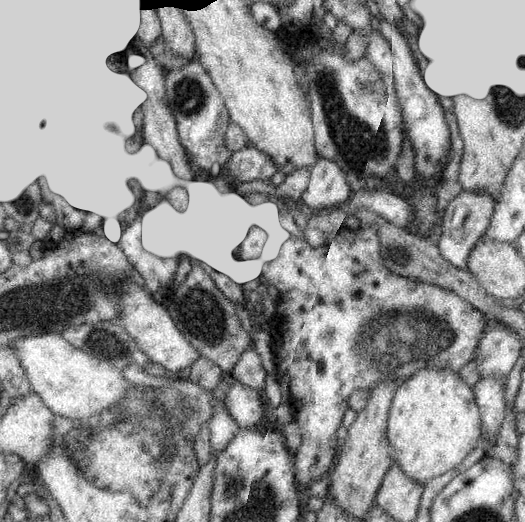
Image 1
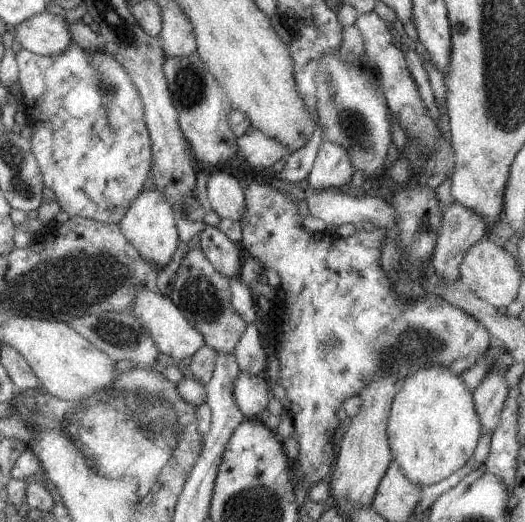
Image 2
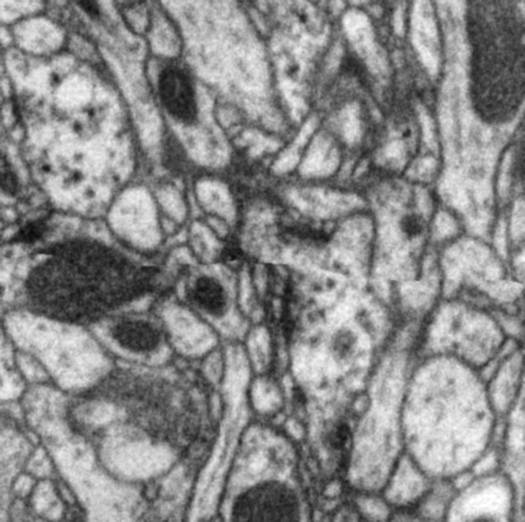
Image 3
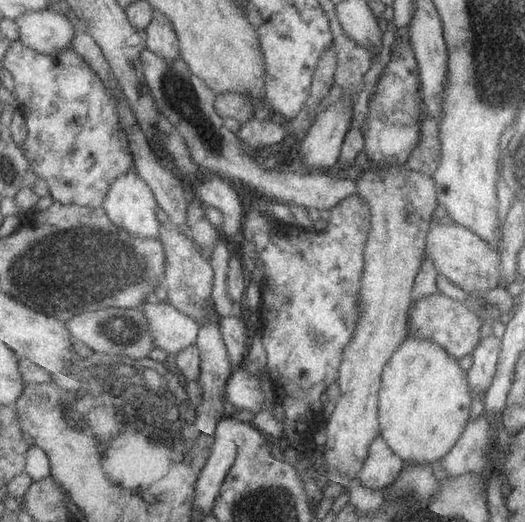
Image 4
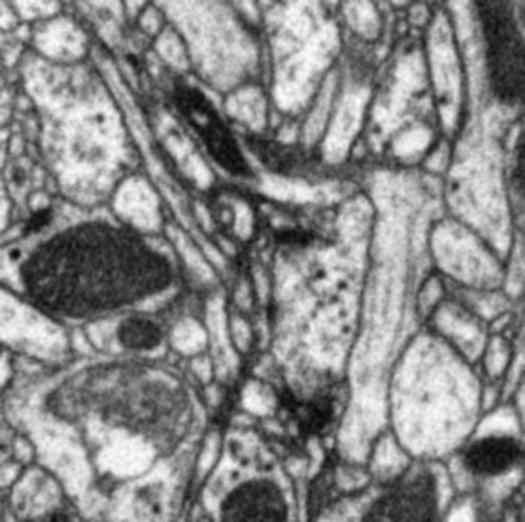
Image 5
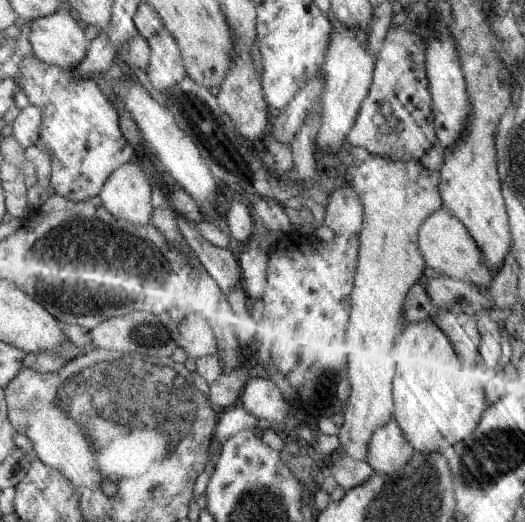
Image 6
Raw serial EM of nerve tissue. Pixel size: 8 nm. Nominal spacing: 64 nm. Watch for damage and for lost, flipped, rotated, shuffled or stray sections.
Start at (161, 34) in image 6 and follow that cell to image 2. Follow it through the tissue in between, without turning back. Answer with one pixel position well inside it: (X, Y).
(178, 36)

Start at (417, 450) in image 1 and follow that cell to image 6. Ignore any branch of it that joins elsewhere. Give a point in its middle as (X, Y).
(439, 400)

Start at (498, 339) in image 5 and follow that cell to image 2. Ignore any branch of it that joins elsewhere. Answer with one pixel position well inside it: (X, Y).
(490, 398)

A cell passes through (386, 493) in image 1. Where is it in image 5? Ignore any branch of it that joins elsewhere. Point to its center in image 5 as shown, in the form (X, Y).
(389, 462)

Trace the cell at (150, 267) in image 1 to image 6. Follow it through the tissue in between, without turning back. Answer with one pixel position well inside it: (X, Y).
(127, 193)

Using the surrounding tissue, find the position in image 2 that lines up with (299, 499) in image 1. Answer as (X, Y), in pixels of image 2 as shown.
(296, 510)

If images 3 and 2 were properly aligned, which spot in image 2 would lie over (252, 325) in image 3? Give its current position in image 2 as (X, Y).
(240, 325)

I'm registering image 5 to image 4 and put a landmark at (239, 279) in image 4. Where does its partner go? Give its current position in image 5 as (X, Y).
(250, 285)

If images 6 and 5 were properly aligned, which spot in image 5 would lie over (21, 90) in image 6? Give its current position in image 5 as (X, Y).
(26, 91)

